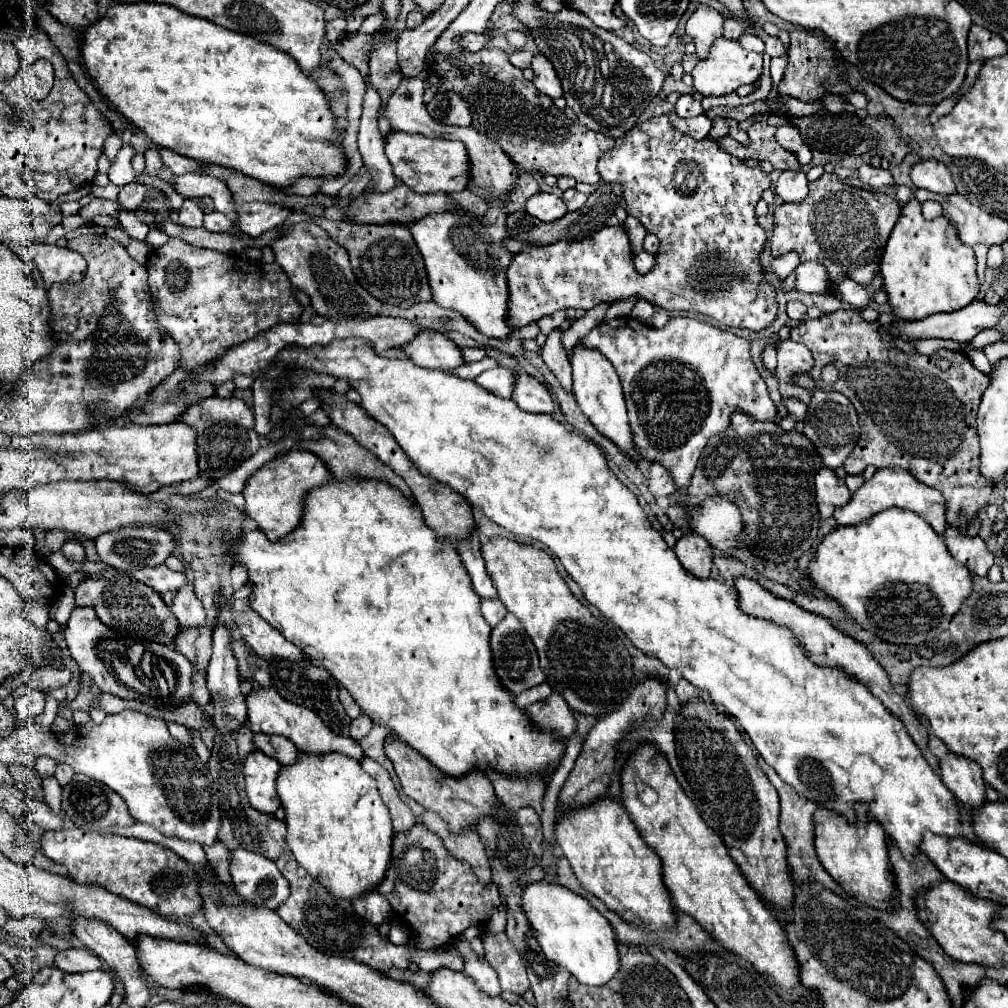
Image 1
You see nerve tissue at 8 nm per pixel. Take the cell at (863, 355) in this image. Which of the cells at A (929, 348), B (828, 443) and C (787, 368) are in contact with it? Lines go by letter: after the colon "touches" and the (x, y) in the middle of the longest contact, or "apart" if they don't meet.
A: touches (937, 351)
B: touches (851, 404)
C: touches (807, 348)

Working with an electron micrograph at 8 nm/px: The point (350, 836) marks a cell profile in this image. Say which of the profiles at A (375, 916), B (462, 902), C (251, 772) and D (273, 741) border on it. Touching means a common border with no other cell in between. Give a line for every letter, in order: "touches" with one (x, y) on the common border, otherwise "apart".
A: touches (362, 894)
B: touches (388, 862)
C: touches (275, 786)
D: touches (294, 762)

